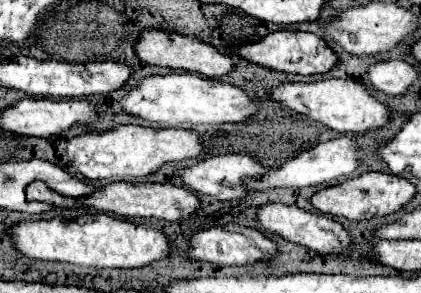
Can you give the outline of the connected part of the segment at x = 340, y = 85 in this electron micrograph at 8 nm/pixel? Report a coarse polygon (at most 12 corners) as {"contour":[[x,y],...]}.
{"contour":[[350,79],[280,83],[272,101],[340,133],[390,113]]}

